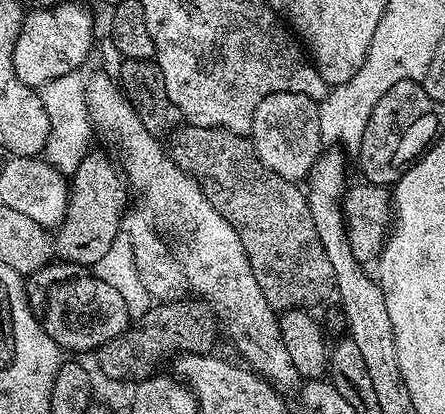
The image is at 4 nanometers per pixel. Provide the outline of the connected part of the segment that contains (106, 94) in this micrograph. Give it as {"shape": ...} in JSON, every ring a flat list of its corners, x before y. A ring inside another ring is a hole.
{"shape":[[98,71,94,78,91,76,86,82,86,102,93,132,97,136,99,133,108,144,114,145,115,151,118,152,117,164,129,188,133,192,135,189,146,200,147,207,154,212,153,220,157,228,167,238,175,237,178,240,176,243,173,242,172,248,175,257,182,265,189,288,195,289,198,292,195,294,214,310,214,315,218,318,225,336,227,333,234,340,239,355,247,361,243,362,263,380,269,382,274,389,297,390,300,385,300,374,292,363,292,355,288,355,288,347,282,338,279,314,270,306,268,299,264,299,264,291,260,291,260,283,256,283,256,275,252,275,252,263,248,263,248,255,244,251,244,243,240,243,240,235,236,235,228,219,224,219,220,211,216,211,216,207,208,203,196,178,188,176,164,148,163,142,152,136,148,127,144,127,144,123,140,123,140,115,136,115,136,111,128,103,128,99,122,93,121,85,115,78,106,76,102,71]]}

